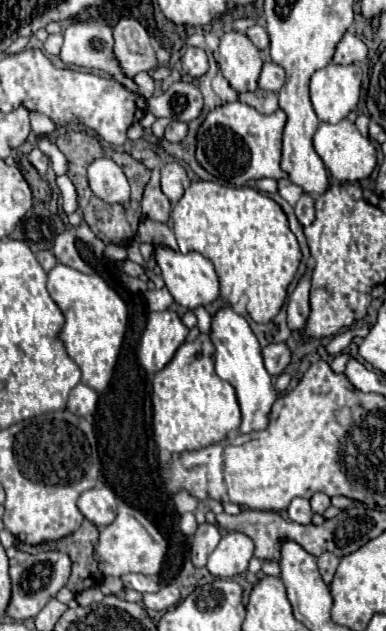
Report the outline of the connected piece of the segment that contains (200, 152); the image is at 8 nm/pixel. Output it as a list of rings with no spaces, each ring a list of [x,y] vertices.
[[[226,102],[208,112],[202,126],[196,132],[196,160],[198,164],[212,174],[216,180],[230,186],[244,186],[250,180],[260,178],[286,178],[280,170],[280,152],[282,152],[282,128],[286,116],[282,110],[272,116],[256,112],[252,106],[242,102]]]

